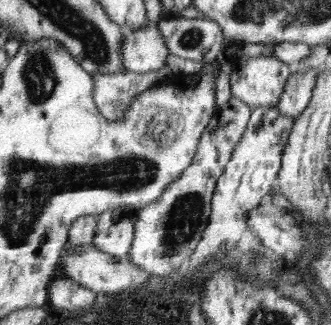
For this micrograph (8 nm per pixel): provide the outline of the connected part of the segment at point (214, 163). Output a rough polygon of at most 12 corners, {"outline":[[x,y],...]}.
{"outline":[[232,96],[192,165],[140,209],[128,255],[160,278],[187,267],[252,112]]}

